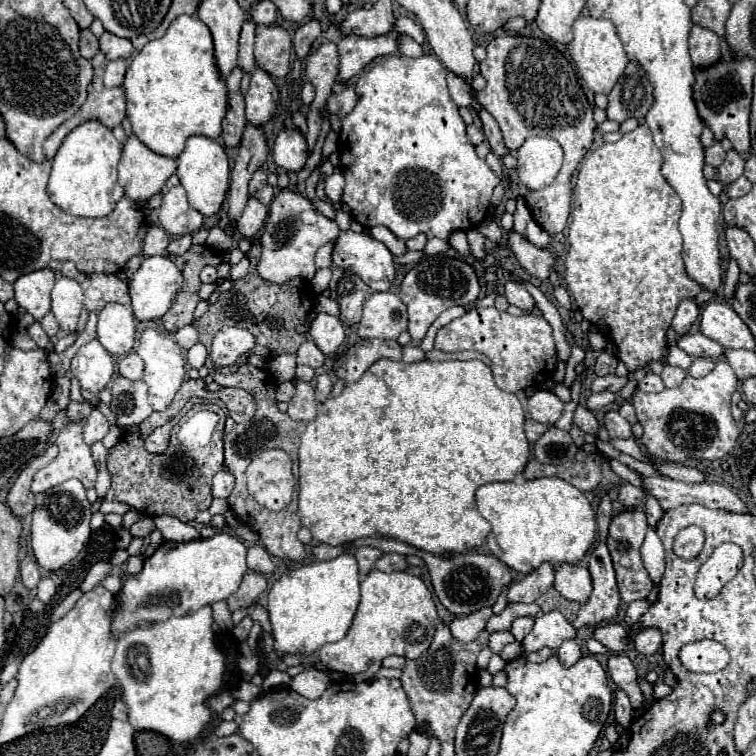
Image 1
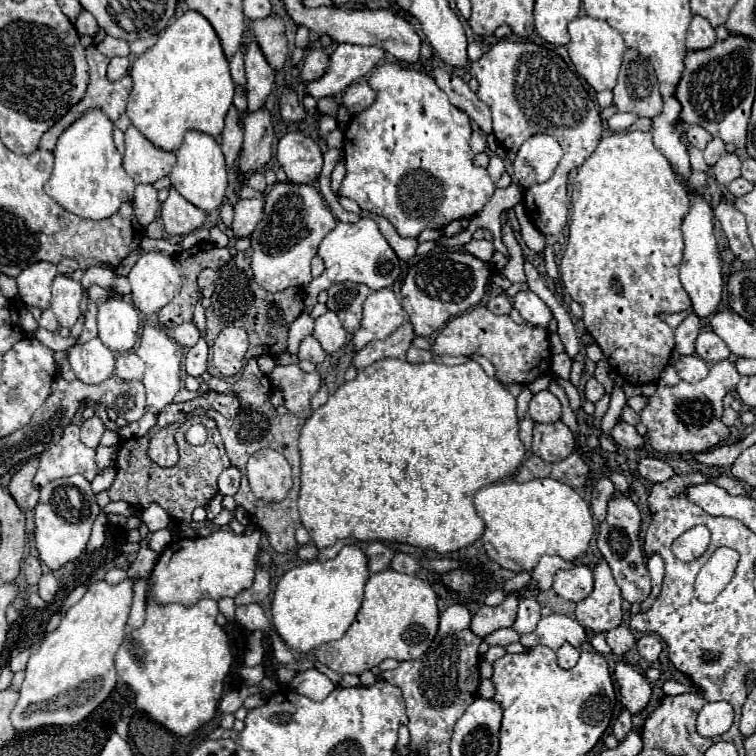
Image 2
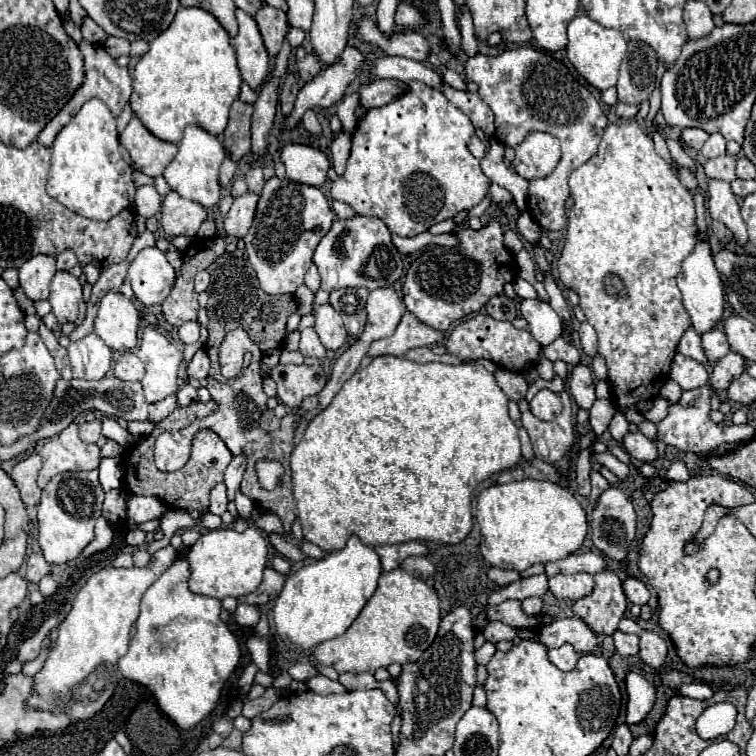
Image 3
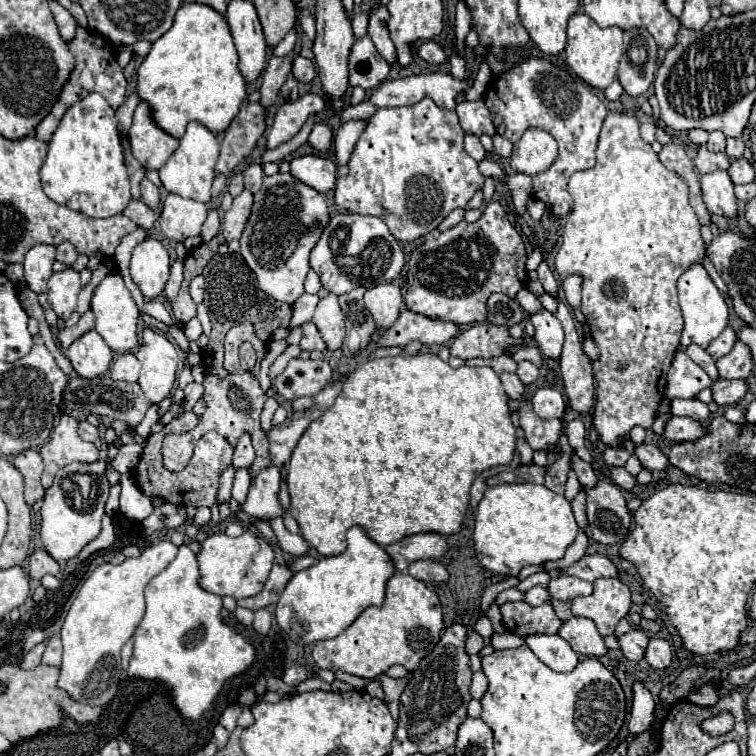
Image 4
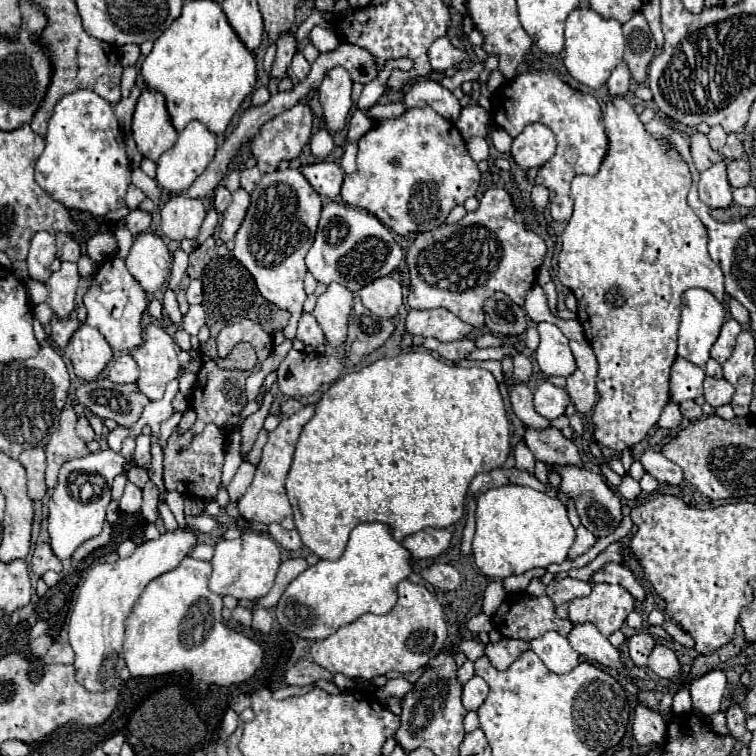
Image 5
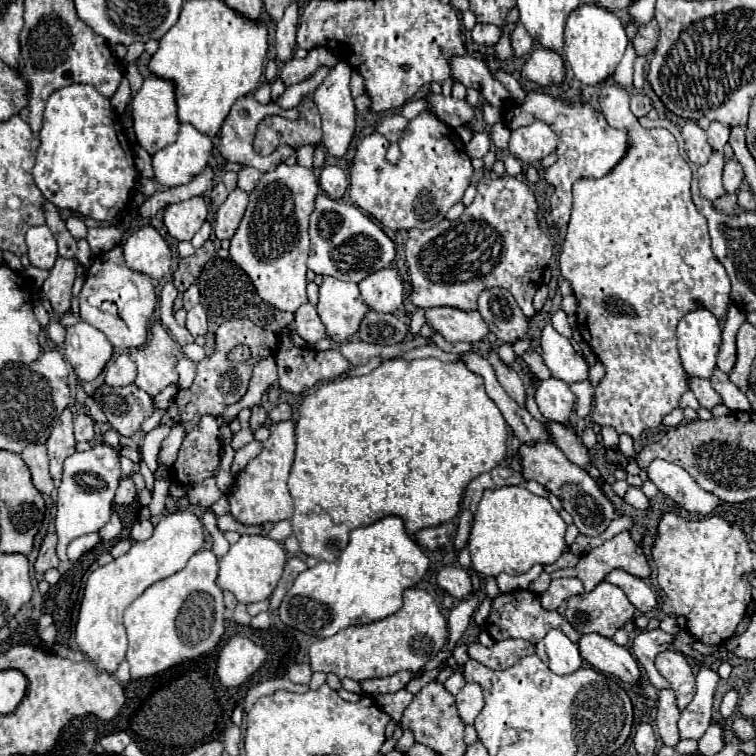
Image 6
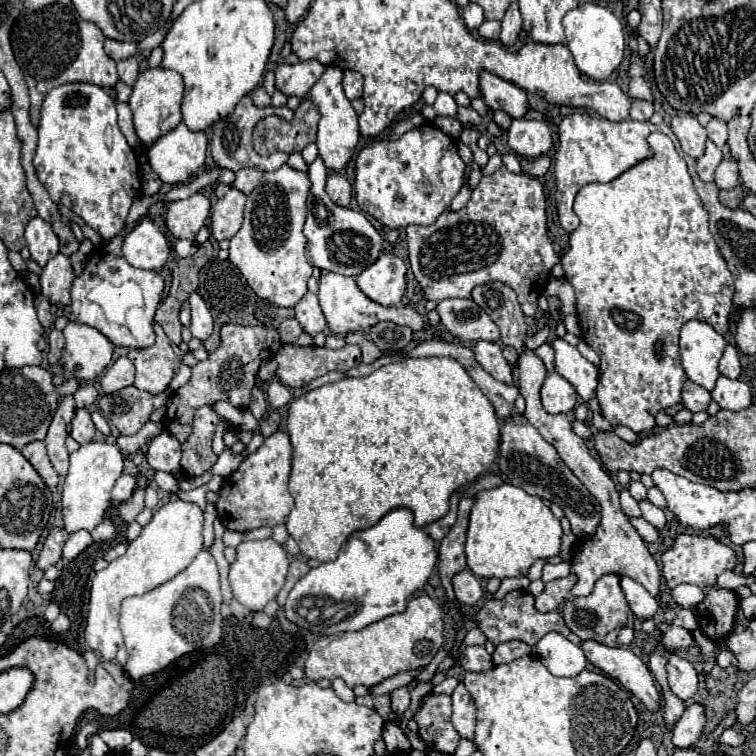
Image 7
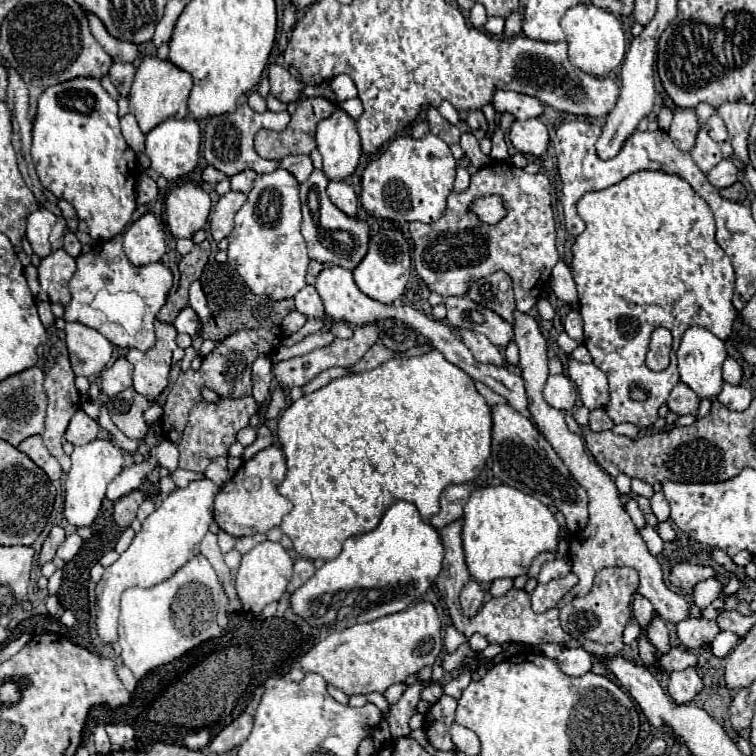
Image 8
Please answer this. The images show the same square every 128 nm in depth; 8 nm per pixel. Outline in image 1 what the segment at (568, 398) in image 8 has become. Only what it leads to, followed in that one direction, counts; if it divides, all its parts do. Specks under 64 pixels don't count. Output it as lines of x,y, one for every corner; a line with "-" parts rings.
538,390
528,398
528,416
542,424
554,424
564,410
560,398
550,390

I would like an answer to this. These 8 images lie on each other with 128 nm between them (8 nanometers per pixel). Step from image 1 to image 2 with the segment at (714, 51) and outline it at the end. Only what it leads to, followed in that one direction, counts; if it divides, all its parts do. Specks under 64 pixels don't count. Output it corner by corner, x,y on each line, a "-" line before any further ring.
694,16
686,38
688,50
704,50
710,48
714,42
716,42
716,32
710,26
710,22
706,22
706,18
702,16

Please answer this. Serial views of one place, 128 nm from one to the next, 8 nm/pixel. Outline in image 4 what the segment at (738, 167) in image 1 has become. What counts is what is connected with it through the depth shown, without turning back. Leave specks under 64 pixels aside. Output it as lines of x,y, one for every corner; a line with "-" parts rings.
706,146
698,148
694,164
696,164
696,168
698,168
700,174
708,174
708,172
714,172
714,170
726,170
730,166
726,154
722,154
722,152
710,152
710,150
706,150

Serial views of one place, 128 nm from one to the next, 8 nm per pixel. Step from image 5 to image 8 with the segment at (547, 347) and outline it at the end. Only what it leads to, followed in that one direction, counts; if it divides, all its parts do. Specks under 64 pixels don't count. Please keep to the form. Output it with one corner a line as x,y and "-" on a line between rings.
570,358
568,360
568,376
576,384
578,394
582,398
582,404
588,410
606,406
606,402
608,402
608,378
598,366
584,364
584,362

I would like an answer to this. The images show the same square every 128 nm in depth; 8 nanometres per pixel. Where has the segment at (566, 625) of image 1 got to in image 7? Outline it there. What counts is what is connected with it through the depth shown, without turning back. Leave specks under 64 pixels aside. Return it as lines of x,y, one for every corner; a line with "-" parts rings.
584,640
582,650
588,662
616,678
626,690
640,698
648,710
656,710
660,706
660,692
654,686
654,676
630,648
602,646
600,642

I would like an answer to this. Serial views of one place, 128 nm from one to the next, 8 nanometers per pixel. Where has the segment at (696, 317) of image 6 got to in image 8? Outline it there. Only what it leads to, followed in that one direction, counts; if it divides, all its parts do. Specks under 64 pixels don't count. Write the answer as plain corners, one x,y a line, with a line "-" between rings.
690,326
680,342
678,348
678,370
680,370
680,380
688,384
700,398
716,398
718,392
722,390
722,362
726,360
726,346
720,338
716,338
710,330
702,326

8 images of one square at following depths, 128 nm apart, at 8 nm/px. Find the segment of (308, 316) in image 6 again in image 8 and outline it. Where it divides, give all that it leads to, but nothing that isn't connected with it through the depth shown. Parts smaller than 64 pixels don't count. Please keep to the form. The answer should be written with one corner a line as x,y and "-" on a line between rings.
306,286
302,288
296,296
294,296
294,302
296,302
296,310
304,316
310,318
318,318
318,320
324,320
326,314
324,314
324,306
322,306
322,300
316,292
314,286

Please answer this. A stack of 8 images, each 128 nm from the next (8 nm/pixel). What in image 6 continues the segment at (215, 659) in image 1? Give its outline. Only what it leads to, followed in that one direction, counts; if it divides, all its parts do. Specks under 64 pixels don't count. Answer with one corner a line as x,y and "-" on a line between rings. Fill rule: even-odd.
200,550
188,560
188,564
180,572
152,584
124,610
124,626
128,634
126,660
130,664
132,678
146,678
156,672
164,672
184,660
194,660
202,654
212,654
220,646
224,634
224,600
222,590
216,586
216,574
218,558
212,550
-
248,638
228,640
218,652
216,676
224,688
240,686
264,662
266,652

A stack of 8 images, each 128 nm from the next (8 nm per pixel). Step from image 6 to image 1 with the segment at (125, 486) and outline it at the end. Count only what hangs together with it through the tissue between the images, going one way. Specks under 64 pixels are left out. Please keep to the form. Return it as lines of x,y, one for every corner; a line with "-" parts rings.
154,516
154,522
156,522
156,528
162,532
164,540
190,542
190,540
198,540
200,538
200,532
192,524
184,524
178,518

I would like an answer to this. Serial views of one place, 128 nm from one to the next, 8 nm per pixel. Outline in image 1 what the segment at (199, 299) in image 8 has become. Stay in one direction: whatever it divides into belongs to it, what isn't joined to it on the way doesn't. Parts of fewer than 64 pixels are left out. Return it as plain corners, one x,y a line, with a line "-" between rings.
184,326
180,328
176,334
176,342
182,346
182,348
192,348
196,342
198,342
198,332
192,328
192,326

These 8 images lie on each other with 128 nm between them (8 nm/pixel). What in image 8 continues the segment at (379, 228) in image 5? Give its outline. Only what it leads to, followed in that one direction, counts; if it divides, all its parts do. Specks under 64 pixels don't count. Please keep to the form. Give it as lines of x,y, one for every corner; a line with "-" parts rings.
314,170
306,182
300,184
300,200
302,200
302,236
306,238
308,256
310,260
322,262
322,264
334,264
346,270
354,270
362,258
366,256
368,242
370,242
370,228
364,220
352,218
348,214
342,214
338,210
328,194
326,194
328,178
322,170

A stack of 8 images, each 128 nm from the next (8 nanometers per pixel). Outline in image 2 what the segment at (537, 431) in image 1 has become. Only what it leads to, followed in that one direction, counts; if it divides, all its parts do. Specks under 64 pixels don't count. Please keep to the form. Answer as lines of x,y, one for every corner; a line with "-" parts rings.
526,416
524,420
520,420
520,440
524,442
524,446
526,446
526,448
530,448
534,426
536,426
536,422
534,422
530,416

